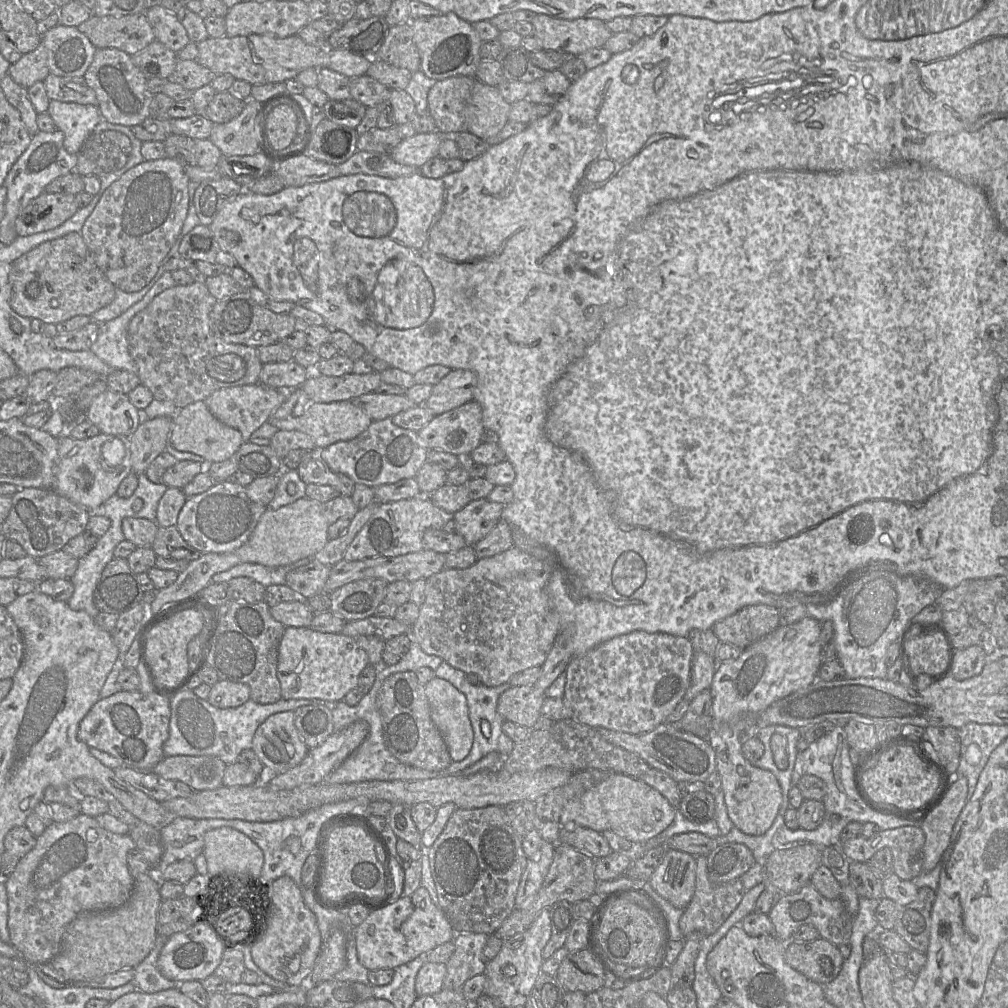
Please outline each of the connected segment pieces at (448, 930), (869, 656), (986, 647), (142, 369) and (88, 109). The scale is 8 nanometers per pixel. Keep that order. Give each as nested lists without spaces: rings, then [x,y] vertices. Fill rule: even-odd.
[[[422,886],[410,896],[401,896],[390,905],[370,911],[368,917],[354,928],[359,961],[369,971],[395,969],[436,946],[453,941],[456,932],[443,911],[437,907]]]
[[[867,570],[860,572],[854,581],[849,579],[830,599],[821,603],[802,605],[809,617],[820,622],[831,622],[834,636],[833,643],[837,659],[843,668],[845,679],[882,678],[886,679],[887,666],[885,656],[888,647],[899,640],[908,629],[912,619],[926,606],[935,602],[943,588],[926,577],[901,576],[886,570]]]
[[[972,615],[968,625],[961,632],[948,639],[951,641],[954,654],[956,650],[977,645],[984,650],[986,655],[989,655],[995,647],[998,647],[989,626],[981,623],[975,615]]]
[[[193,282],[189,285],[174,285],[154,297],[154,299],[140,312],[138,312],[130,321],[127,330],[128,351],[138,369],[140,383],[146,386],[153,397],[161,401],[172,402],[178,409],[197,401],[205,401],[216,390],[242,385],[258,384],[263,364],[259,359],[256,347],[244,344],[226,342],[215,336],[210,326],[210,311],[216,303],[216,298],[209,292],[205,283]]]
[[[51,100],[47,113],[64,134],[64,148],[77,155],[83,143],[102,120],[97,106]]]

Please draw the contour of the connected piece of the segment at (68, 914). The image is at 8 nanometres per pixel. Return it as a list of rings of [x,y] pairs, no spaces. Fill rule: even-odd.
[[[80,813],[66,822],[52,822],[37,837],[36,845],[5,878],[8,896],[8,932],[10,944],[30,964],[48,964],[61,949],[62,937],[70,923],[81,912],[98,912],[122,906],[134,888],[127,854],[136,848],[128,834],[120,835],[104,829],[94,817]]]

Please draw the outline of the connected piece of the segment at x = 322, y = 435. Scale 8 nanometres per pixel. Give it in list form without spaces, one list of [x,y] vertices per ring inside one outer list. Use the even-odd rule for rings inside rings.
[[[345,400],[330,403],[310,402],[303,415],[278,420],[276,421],[276,427],[278,430],[303,432],[314,440],[316,448],[324,449],[336,442],[356,438],[368,428],[371,422],[371,418],[352,400]]]

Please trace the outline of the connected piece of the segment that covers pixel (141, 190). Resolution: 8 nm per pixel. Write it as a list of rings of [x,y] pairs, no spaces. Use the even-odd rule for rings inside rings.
[[[165,156],[132,167],[102,193],[80,233],[95,263],[116,289],[140,291],[156,275],[187,217],[189,181],[185,168]]]

